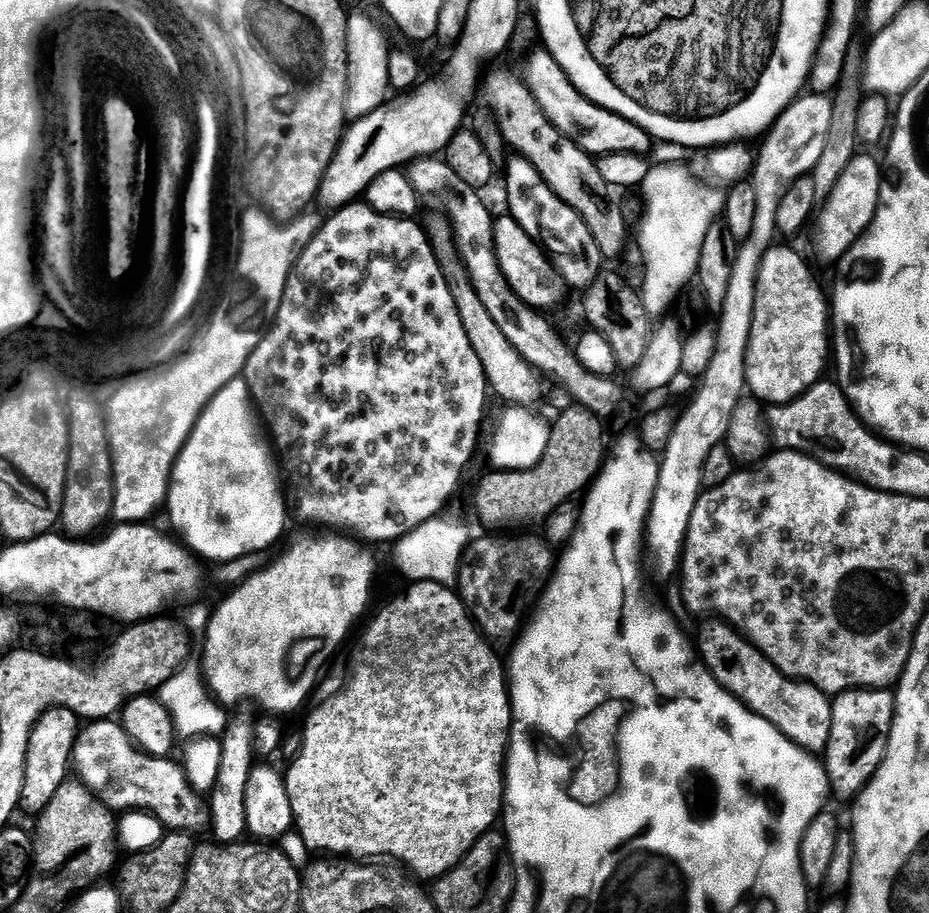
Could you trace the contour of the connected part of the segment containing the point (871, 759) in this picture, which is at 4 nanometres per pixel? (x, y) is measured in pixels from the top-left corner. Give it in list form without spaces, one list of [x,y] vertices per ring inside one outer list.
[[[849,690],[841,692],[832,700],[832,725],[828,746],[822,753],[824,771],[828,773],[828,783],[833,797],[840,800],[855,801],[860,793],[871,784],[876,771],[888,753],[888,739],[892,724],[896,721],[896,698],[888,690]]]

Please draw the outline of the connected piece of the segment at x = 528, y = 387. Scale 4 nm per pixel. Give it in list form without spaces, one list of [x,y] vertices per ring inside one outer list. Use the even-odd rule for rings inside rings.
[[[465,286],[465,288],[460,289],[457,287],[454,292],[454,299],[466,334],[484,367],[484,377],[488,380],[489,389],[495,395],[497,392],[505,400],[505,405],[531,409],[532,403],[540,396],[540,384],[536,381],[538,376],[533,367],[506,340],[506,335],[499,330],[497,323],[490,316],[488,309],[483,306],[473,287]]]

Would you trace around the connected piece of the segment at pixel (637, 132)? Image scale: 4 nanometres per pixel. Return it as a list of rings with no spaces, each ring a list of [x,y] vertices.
[[[546,50],[539,51],[529,58],[528,69],[522,72],[522,76],[530,91],[538,98],[543,98],[545,101],[548,99],[552,104],[560,103],[561,121],[559,120],[559,123],[561,125],[568,124],[573,120],[584,131],[585,138],[592,143],[593,149],[591,148],[591,151],[593,153],[634,152],[648,154],[652,144],[654,145],[654,140],[646,130],[642,130],[637,124],[632,124],[621,116],[615,116],[613,112],[607,112],[604,108],[599,108],[591,100],[584,99],[565,72],[558,67],[551,54]]]

